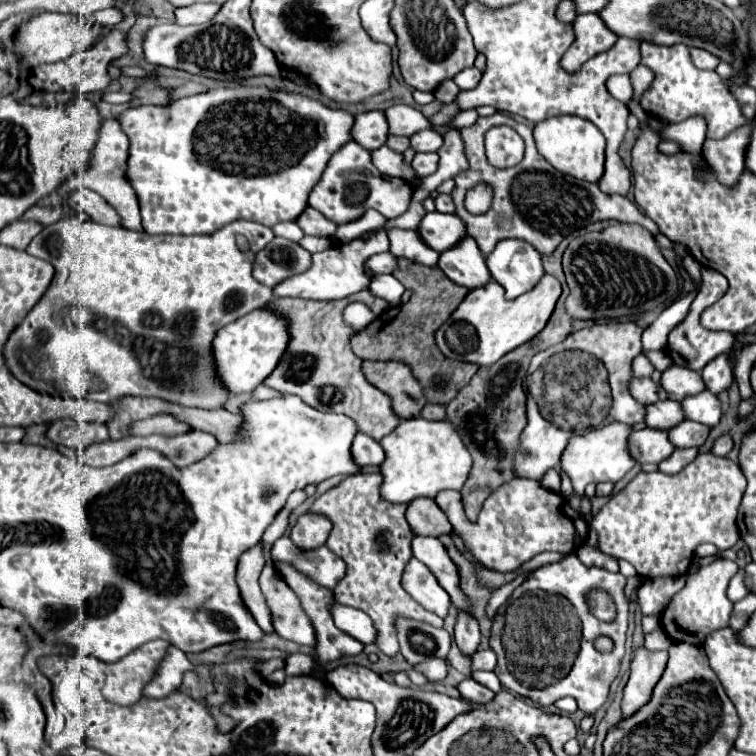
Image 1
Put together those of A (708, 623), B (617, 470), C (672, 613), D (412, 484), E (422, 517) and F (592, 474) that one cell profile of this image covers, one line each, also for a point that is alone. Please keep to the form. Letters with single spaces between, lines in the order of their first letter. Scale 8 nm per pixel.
A C
B F
D
E

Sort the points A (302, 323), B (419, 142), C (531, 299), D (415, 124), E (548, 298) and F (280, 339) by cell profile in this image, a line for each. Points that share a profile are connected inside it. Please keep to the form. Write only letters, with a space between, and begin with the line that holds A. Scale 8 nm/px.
A
B
C E
D
F

